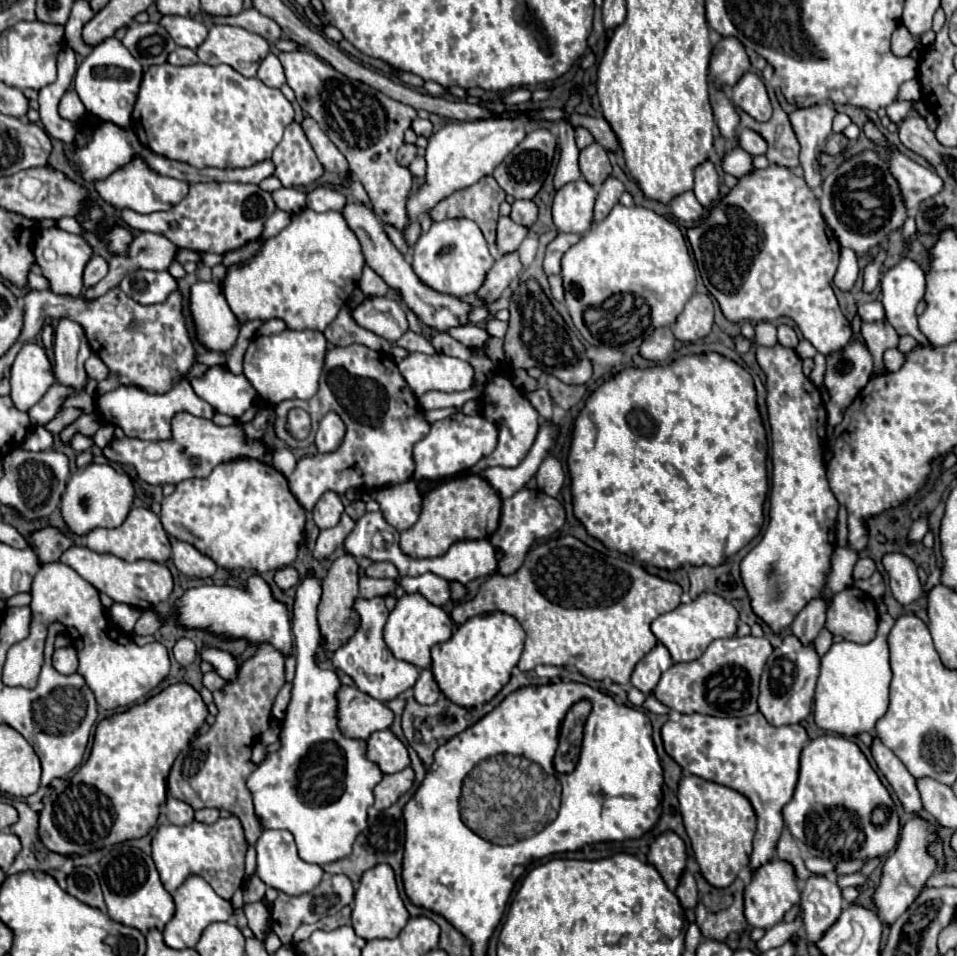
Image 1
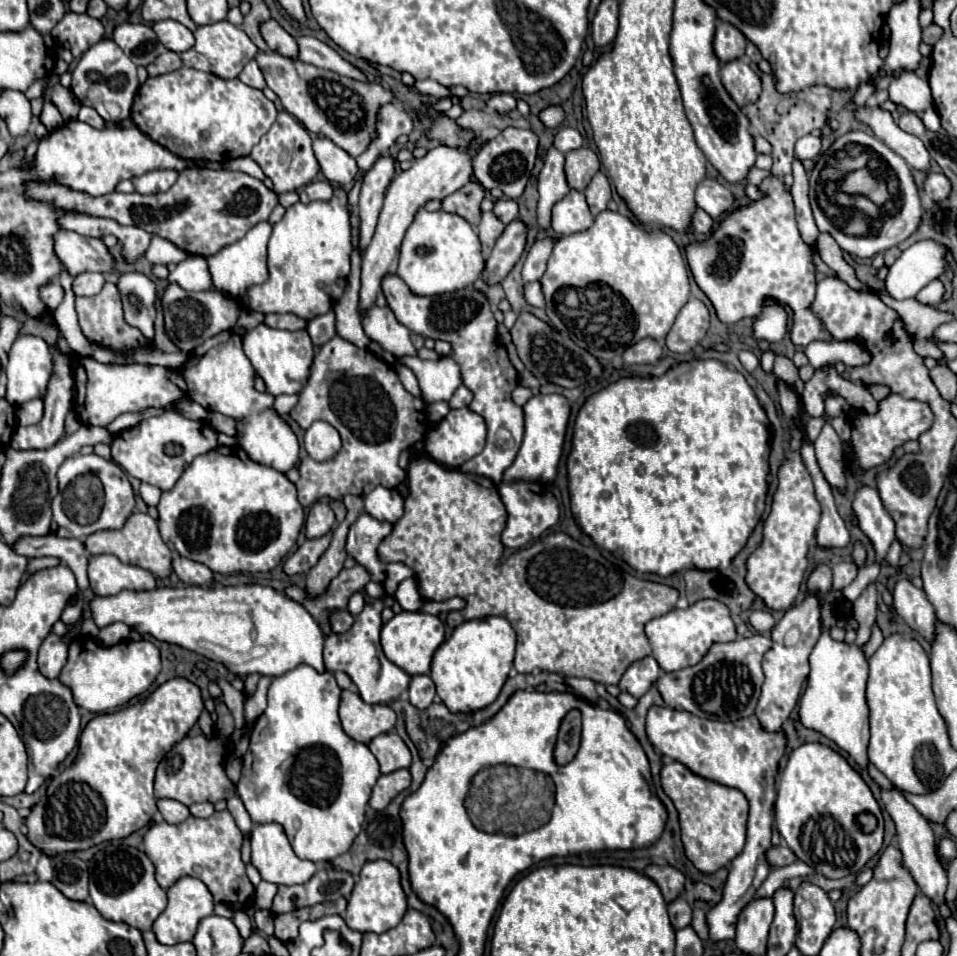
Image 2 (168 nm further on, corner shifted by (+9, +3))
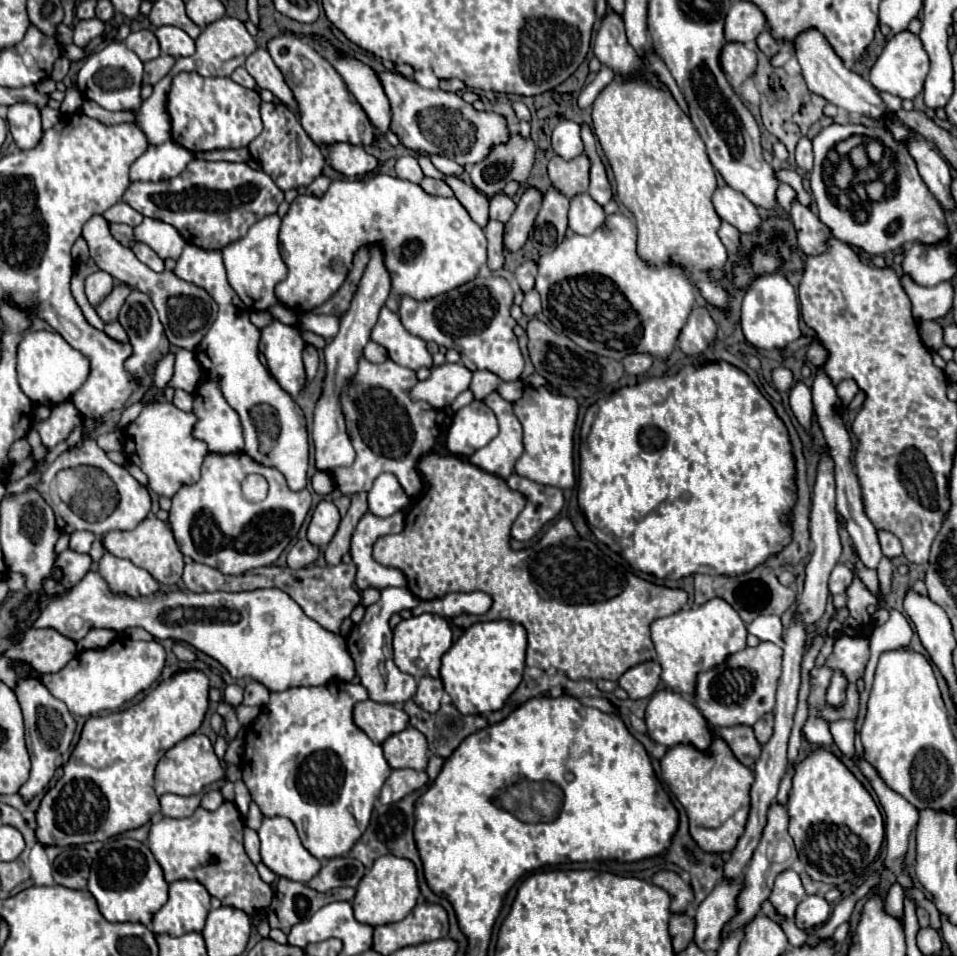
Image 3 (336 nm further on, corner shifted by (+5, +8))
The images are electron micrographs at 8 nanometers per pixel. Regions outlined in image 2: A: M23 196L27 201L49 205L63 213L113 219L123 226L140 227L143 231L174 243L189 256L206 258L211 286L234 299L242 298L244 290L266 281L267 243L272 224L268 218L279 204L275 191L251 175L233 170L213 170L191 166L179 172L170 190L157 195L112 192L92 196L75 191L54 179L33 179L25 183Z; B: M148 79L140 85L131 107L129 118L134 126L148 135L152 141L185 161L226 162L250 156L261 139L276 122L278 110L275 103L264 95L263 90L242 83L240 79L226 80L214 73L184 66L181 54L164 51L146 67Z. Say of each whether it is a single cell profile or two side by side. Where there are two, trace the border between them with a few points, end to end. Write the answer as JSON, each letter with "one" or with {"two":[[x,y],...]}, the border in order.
{"A":{"two":[[267,222],[258,222],[235,242],[227,244],[205,257]]},"B":{"two":[[183,66],[169,72],[149,76]]}}

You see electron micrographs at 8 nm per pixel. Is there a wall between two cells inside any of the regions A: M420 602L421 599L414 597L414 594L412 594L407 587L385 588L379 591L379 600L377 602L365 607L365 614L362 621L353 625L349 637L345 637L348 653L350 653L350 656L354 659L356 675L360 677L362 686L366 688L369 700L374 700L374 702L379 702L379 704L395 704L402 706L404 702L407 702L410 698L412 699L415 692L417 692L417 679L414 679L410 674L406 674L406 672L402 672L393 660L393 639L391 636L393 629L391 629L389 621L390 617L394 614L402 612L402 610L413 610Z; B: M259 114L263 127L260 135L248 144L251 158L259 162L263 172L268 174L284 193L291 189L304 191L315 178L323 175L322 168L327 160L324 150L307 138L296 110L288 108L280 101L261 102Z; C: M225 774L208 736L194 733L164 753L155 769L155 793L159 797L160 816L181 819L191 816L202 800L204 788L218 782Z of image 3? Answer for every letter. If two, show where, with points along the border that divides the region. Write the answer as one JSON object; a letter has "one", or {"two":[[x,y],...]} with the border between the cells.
{"A":"one","B":"one","C":{"two":[[201,794],[180,795],[169,792],[163,793],[159,797]]}}

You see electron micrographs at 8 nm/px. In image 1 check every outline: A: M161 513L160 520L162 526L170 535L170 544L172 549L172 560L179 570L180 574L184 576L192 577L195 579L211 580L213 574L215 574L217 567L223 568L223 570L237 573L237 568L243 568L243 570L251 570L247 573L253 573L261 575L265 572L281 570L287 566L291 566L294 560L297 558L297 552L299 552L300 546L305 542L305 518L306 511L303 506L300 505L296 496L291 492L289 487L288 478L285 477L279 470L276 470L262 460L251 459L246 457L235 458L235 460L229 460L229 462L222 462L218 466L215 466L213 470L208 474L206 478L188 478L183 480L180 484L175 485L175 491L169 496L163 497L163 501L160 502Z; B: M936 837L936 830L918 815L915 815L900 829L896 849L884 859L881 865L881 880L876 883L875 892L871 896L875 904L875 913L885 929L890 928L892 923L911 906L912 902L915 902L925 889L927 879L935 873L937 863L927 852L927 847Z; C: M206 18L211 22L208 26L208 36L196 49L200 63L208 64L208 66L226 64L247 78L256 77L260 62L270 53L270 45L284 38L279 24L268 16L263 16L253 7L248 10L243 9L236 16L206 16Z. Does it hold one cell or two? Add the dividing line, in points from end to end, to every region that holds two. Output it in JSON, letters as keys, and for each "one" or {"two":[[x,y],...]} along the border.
{"A":{"two":[[170,537],[172,536],[190,543],[218,566]]},"B":"one","C":{"two":[[211,24],[239,25],[258,33],[270,44]]}}

